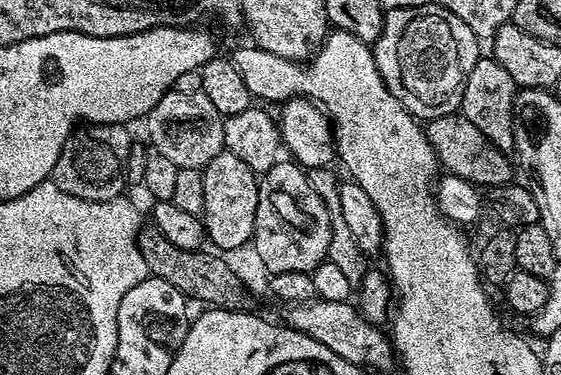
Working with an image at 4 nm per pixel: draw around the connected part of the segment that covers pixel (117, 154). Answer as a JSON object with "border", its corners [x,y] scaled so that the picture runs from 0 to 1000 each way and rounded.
{"border":[[[159,331],[137,339],[103,411],[91,483],[111,509],[148,533],[201,533],[225,501],[225,461],[239,365],[217,331]]]}

